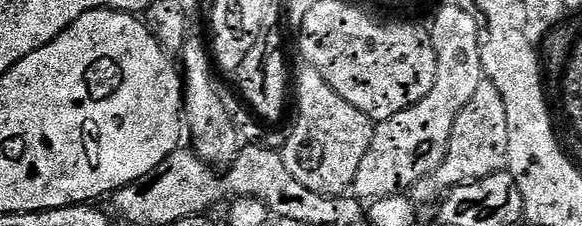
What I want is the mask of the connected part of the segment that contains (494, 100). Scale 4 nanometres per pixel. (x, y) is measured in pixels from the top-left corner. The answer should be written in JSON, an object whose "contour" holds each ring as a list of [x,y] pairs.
{"contour":[[[483,81],[476,89],[472,101],[468,101],[466,108],[458,115],[450,135],[450,146],[446,148],[445,160],[436,172],[437,178],[442,178],[446,189],[467,181],[486,179],[507,166],[509,153],[510,122],[506,106],[494,84]]]}

